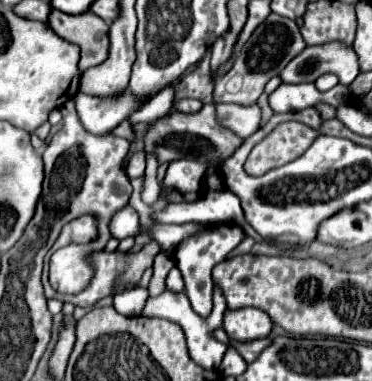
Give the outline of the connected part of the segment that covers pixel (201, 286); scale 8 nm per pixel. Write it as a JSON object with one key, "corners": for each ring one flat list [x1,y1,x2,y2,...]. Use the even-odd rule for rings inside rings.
{"corners":[[219,222,215,226,207,226,205,230,201,230,199,234,185,238,183,242,179,242,179,246,175,248,175,264,183,274,185,280,185,294,191,302,191,308,195,314,199,314,201,318,207,318,211,314,213,302,211,302,211,292,213,292,213,280,211,280,211,270,213,266,217,266,221,260,227,258,227,254,241,242,239,240,241,228,233,222]]}

